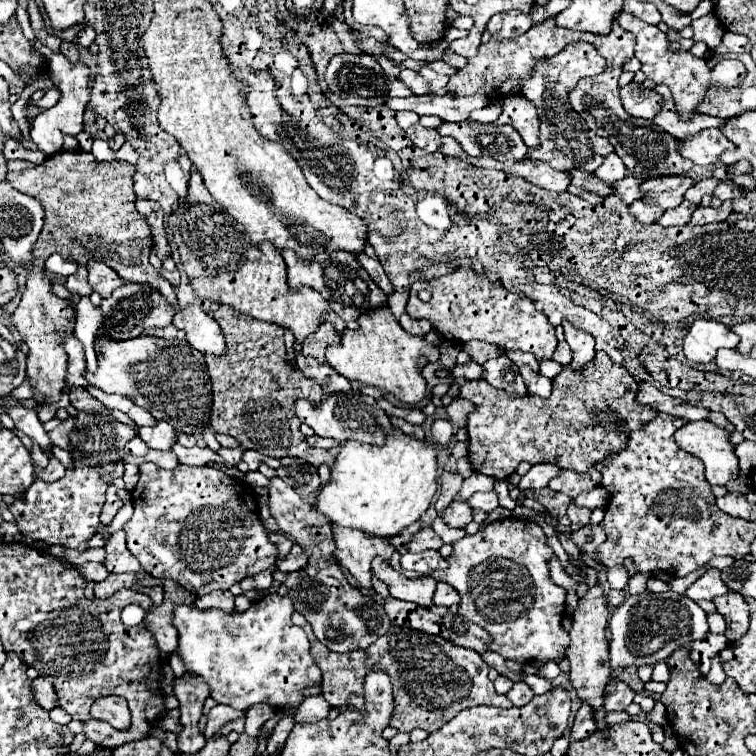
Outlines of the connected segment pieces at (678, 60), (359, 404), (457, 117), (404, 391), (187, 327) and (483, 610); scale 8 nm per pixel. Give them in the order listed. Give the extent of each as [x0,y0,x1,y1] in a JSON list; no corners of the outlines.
[[618,11,746,119],[296,389,392,445],[386,95,490,121],[326,307,440,405],[172,303,224,355],[434,519,568,665]]

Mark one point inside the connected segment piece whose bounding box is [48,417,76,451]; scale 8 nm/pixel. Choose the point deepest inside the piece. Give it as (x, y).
(59, 436)

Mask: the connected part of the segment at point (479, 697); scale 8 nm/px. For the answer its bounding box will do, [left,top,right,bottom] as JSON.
[292,613,512,733]

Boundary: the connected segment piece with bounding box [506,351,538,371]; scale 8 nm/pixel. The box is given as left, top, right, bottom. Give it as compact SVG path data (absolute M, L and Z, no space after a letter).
M506 351L506 355L520 367L520 365L530 365L534 371L538 371L538 361L532 353L524 353L524 351Z

